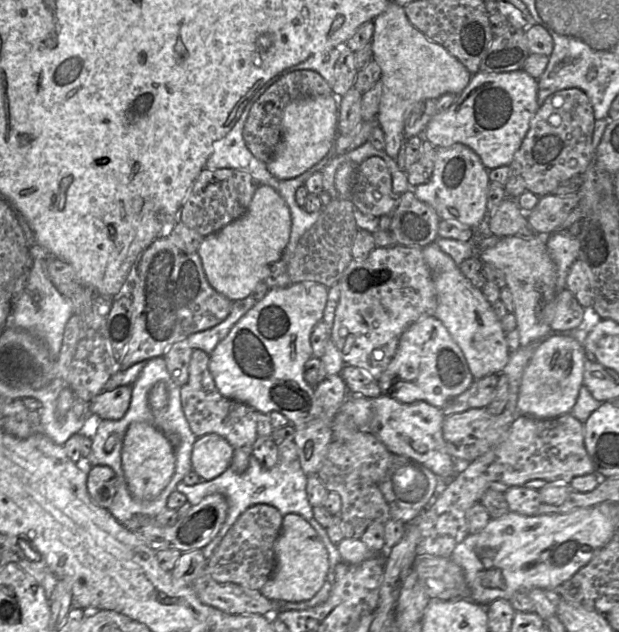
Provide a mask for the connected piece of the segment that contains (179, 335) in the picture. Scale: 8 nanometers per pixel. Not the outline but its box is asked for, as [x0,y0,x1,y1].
[118,237,233,369]

